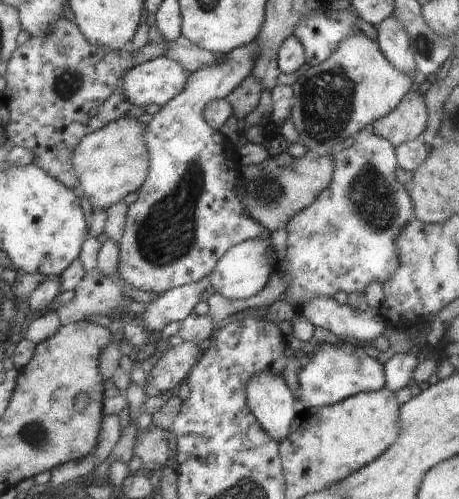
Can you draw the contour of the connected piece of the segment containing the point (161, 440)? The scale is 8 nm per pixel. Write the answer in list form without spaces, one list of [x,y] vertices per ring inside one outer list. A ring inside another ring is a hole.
[[[150,424],[148,431],[140,430],[135,439],[134,455],[143,460],[143,467],[159,469],[172,464],[173,455],[168,449],[170,430]]]

